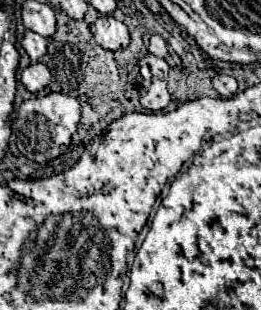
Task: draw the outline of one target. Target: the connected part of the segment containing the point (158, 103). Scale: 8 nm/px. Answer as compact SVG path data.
M153 79L151 89L145 93L145 97L141 99L145 109L165 109L171 103L171 95L167 93L167 85Z

